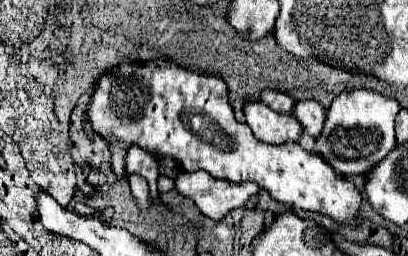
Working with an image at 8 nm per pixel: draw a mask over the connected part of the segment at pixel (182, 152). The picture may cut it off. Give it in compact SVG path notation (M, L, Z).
M156 59L148 63L124 61L112 71L100 75L96 91L90 103L86 105L86 117L92 127L92 133L106 139L108 149L112 153L110 169L116 177L126 175L126 149L130 145L138 145L142 151L154 157L172 157L182 167L182 171L194 173L202 169L210 173L214 179L226 179L230 183L256 181L278 203L302 211L316 211L332 217L338 223L358 225L362 197L356 191L356 187L350 181L346 181L340 173L336 173L334 167L328 165L318 153L308 153L298 143L268 145L256 141L250 133L250 127L246 123L236 121L234 109L228 103L228 87L222 77L182 69L168 59Z

